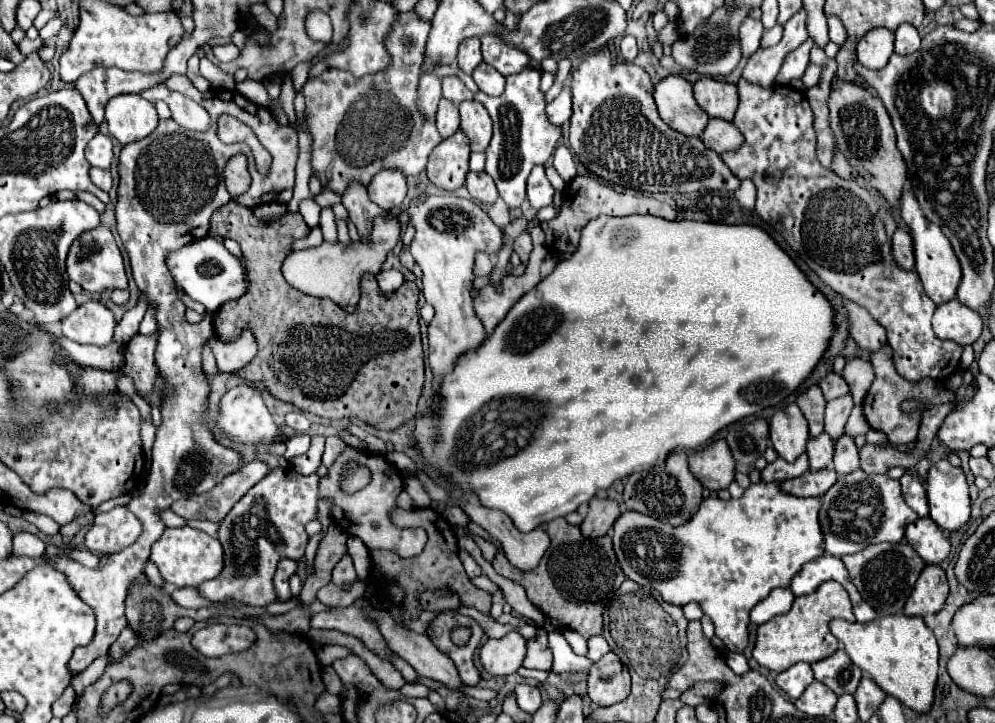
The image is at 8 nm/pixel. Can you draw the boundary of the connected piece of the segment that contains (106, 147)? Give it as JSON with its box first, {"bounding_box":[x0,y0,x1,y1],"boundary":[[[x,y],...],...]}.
{"bounding_box":[85,132,113,170],"boundary":[[[101,132],[97,136],[93,136],[85,148],[85,158],[91,166],[109,170],[111,160],[113,160],[113,144],[111,144],[109,136],[105,136]]]}

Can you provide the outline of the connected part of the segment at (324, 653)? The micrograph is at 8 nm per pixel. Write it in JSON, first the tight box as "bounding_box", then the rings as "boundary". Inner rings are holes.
{"bounding_box":[317,646,353,666],"boundary":[[[323,646],[323,648],[317,652],[317,658],[319,658],[321,666],[331,666],[333,660],[345,658],[345,656],[351,656],[351,654],[353,654],[353,650],[343,648],[343,646]]]}

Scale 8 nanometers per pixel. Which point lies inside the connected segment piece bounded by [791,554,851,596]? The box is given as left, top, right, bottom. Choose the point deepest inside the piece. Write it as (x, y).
(826, 567)

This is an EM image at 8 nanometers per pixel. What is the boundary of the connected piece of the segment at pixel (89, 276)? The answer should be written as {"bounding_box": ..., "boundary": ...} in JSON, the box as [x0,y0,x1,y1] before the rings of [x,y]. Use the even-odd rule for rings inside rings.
{"bounding_box":[67,224,129,294],"boundary":[[[105,224],[97,226],[95,230],[83,232],[73,246],[69,248],[69,256],[67,256],[67,274],[73,282],[77,282],[83,290],[91,292],[91,294],[99,294],[107,288],[115,290],[115,288],[129,288],[127,284],[127,274],[125,274],[125,266],[123,266],[123,258],[121,252],[113,240],[113,234],[109,232],[109,228]]]}

